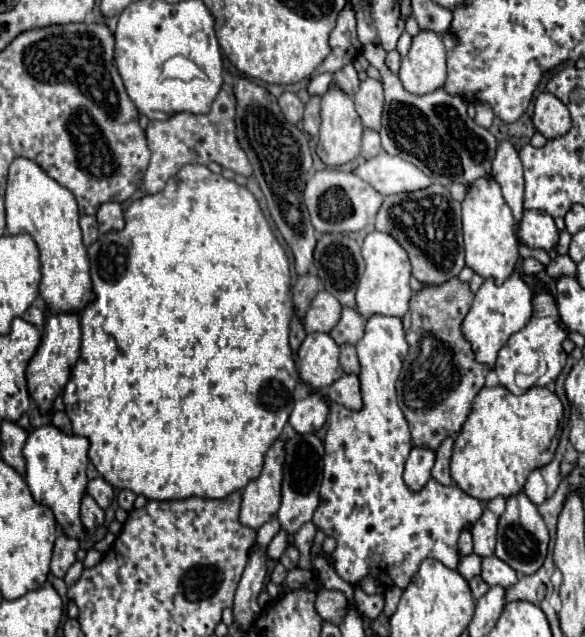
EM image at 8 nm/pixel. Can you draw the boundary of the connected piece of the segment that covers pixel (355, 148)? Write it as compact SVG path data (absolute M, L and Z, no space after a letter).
M335 82L329 86L329 92L321 96L321 128L319 128L319 142L317 142L317 154L327 166L341 166L351 162L361 152L361 134L363 124L357 116L353 98L341 90Z

